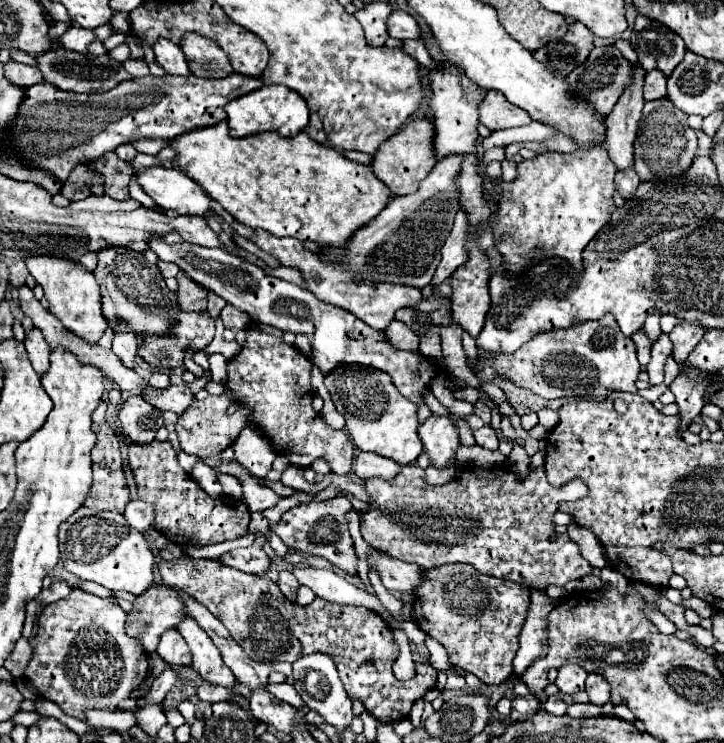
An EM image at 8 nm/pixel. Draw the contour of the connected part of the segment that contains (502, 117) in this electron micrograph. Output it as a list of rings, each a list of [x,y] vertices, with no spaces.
[[[487,91],[483,103],[479,105],[479,119],[489,131],[523,127],[523,125],[531,123],[527,113],[523,109],[511,105],[499,91]]]

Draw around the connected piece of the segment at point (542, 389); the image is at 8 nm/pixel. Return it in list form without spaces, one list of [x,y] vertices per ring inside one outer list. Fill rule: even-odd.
[[[605,315],[595,321],[583,321],[569,329],[551,329],[539,333],[511,355],[485,353],[485,369],[479,371],[483,381],[491,379],[493,371],[519,387],[531,389],[545,399],[559,397],[601,397],[613,391],[635,393],[635,381],[639,375],[637,347],[631,337],[619,331],[615,317]],[[567,333],[567,339],[565,339]]]

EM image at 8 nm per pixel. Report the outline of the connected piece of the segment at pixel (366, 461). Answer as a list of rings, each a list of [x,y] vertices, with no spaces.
[[[357,453],[355,457],[355,475],[359,479],[371,479],[371,477],[381,477],[381,479],[391,479],[401,471],[401,465],[397,465],[391,459],[385,459],[377,453]]]

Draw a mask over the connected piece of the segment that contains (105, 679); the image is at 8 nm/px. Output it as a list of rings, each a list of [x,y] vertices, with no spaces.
[[[73,589],[69,597],[47,605],[37,621],[37,635],[29,639],[33,657],[25,677],[35,685],[41,697],[57,703],[67,715],[83,721],[85,709],[117,711],[117,703],[127,699],[131,691],[141,685],[149,675],[149,659],[143,643],[125,633],[125,611],[115,599],[101,599],[97,595]]]

